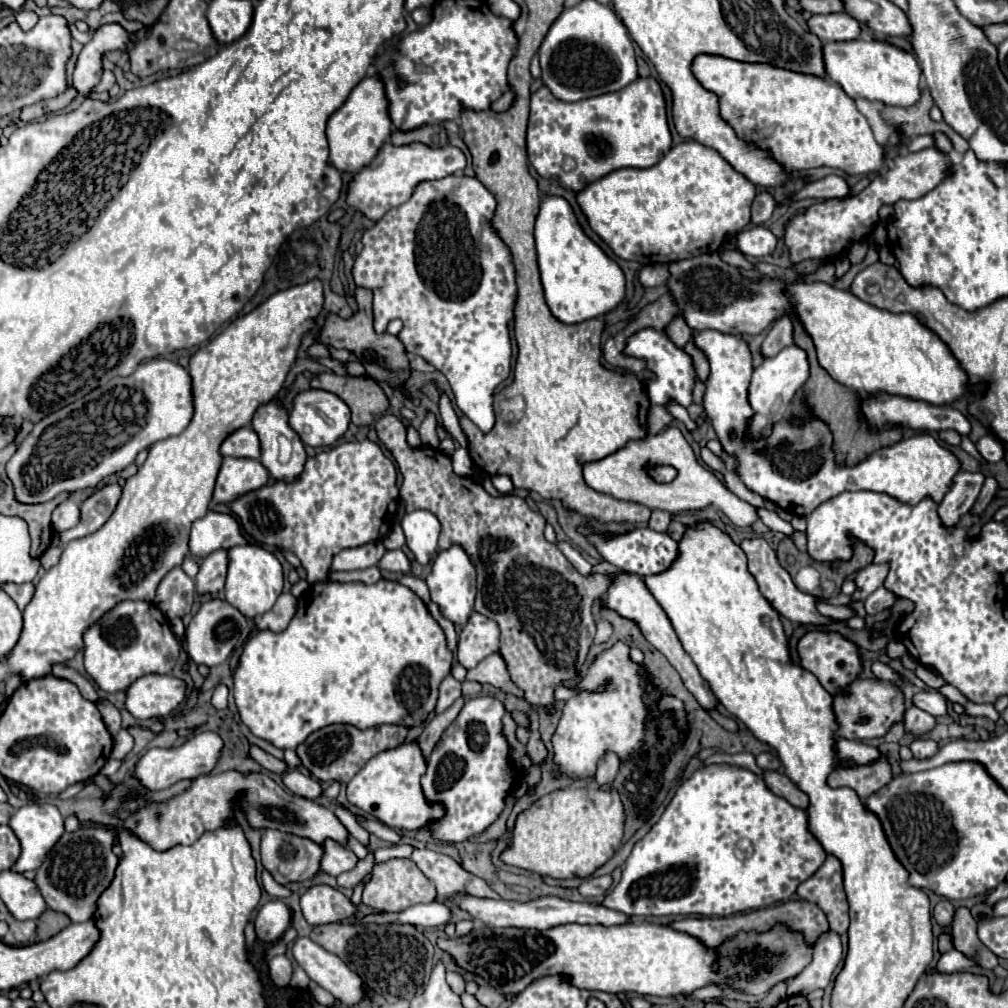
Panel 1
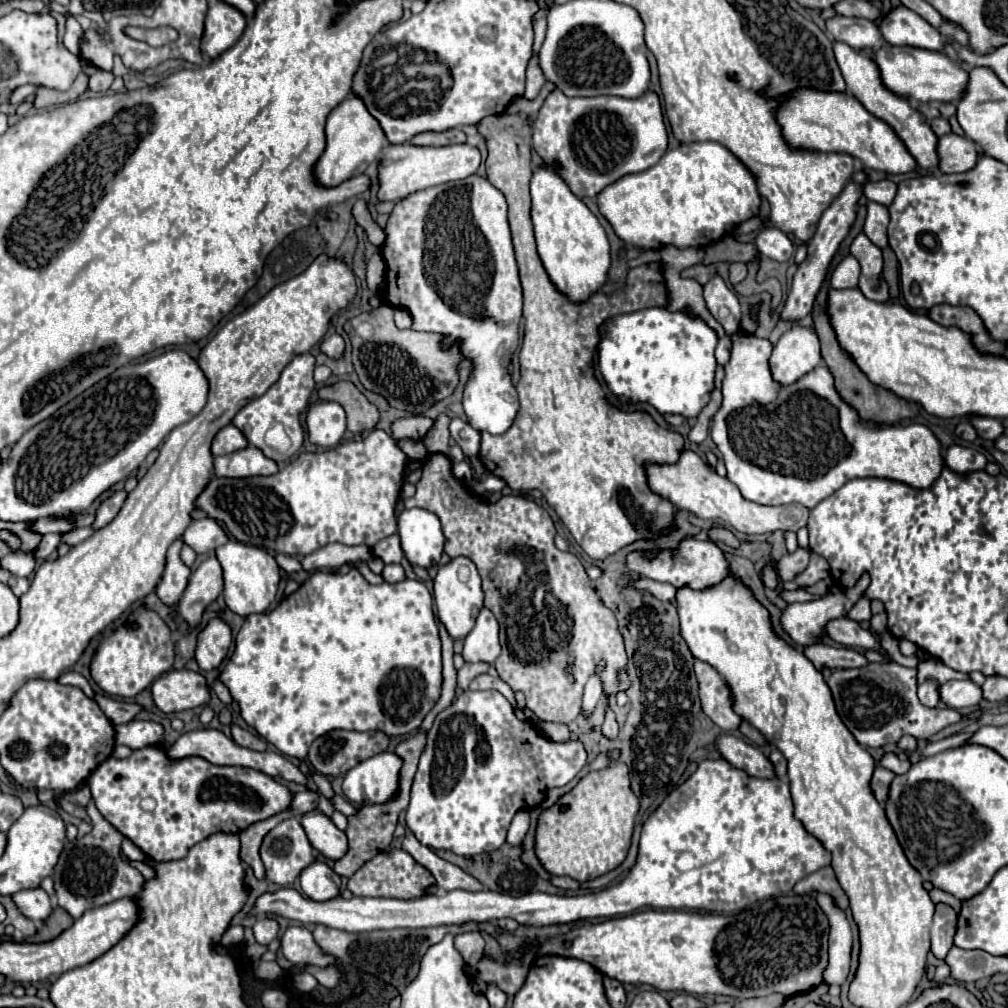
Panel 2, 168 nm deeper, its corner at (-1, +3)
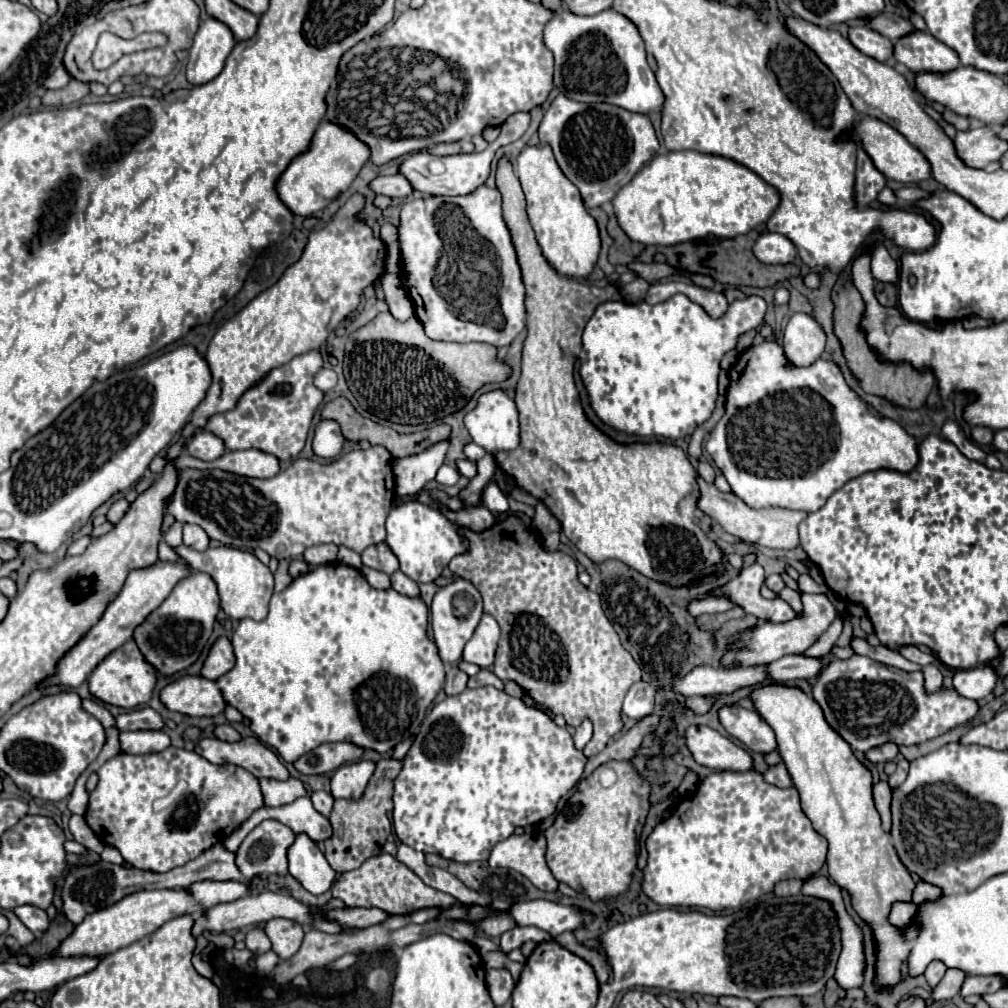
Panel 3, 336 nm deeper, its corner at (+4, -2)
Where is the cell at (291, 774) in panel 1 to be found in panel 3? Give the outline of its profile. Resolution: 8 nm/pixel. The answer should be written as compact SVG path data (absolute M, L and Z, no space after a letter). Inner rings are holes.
M204 737L196 743L194 751L216 765L222 763L238 765L250 771L258 779L272 777L272 779L286 781L290 777L288 769L282 765L278 755L266 745L262 745L256 737L242 739L240 743L226 743L216 737Z

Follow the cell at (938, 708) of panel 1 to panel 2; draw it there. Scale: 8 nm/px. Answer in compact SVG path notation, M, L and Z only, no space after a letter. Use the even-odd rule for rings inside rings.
M951 680L941 686L941 700L955 710L973 708L983 700L983 690L973 680Z

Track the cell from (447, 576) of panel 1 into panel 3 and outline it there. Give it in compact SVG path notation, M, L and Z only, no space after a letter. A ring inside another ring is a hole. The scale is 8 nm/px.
M456 577L452 583L442 587L434 595L430 606L430 623L432 633L434 633L434 641L436 641L436 647L438 647L438 653L440 653L440 659L444 663L454 665L454 663L460 661L462 649L464 649L466 641L472 637L480 617L482 617L482 597L480 597L478 589L468 579Z

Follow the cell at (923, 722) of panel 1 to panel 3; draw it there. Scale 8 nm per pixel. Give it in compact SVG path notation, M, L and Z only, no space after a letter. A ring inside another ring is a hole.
M926 665L922 669L922 673L924 673L924 689L928 691L928 695L940 691L940 687L942 687L942 673L938 671L938 667Z

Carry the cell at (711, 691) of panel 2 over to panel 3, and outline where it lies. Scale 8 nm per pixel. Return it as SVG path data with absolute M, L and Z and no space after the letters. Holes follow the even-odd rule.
M722 705L718 709L718 719L722 727L748 749L758 753L768 753L776 749L772 727L766 725L756 711L744 709L740 705Z

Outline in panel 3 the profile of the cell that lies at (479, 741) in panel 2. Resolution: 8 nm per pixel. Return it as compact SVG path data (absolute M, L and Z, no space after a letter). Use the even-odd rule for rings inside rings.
M478 687L478 689L466 689L462 691L460 695L452 695L452 697L446 697L442 703L434 705L434 709L426 715L426 719L422 721L422 727L420 727L420 733L416 735L416 741L412 743L408 755L404 757L404 767L400 771L400 775L396 777L394 781L394 831L396 831L396 837L416 849L416 851L422 851L422 853L436 853L444 859L450 859L450 861L458 861L458 863L470 863L470 861L482 861L482 859L488 859L492 847L504 839L508 839L516 827L526 827L526 825L534 825L542 819L546 819L548 815L554 813L556 809L556 803L562 795L566 795L576 783L578 779L582 777L582 771L584 771L584 765L586 765L586 757L582 751L578 751L574 747L574 741L572 741L572 735L554 725L554 721L538 707L528 707L522 699L516 699L516 697L510 697L506 695L504 691L498 691L496 687Z

